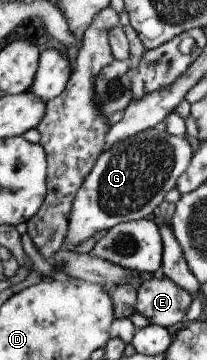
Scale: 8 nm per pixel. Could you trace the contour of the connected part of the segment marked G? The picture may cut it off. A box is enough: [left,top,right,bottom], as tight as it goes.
[65,126,190,245]

